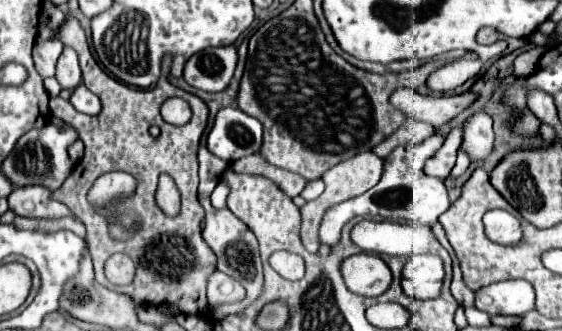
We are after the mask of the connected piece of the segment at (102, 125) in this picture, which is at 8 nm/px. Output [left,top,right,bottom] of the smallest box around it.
[49,16,215,314]

